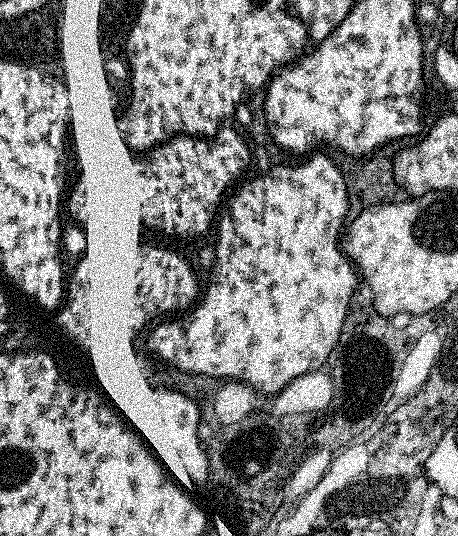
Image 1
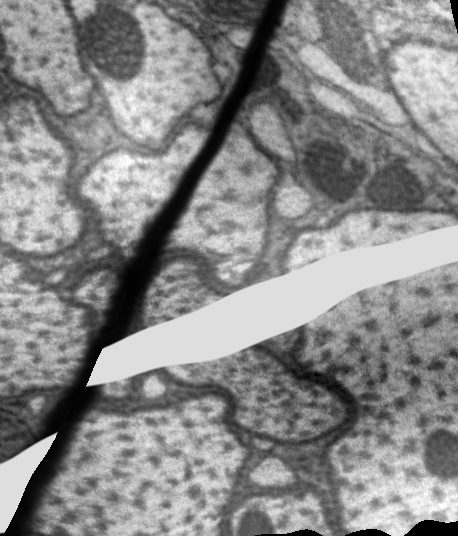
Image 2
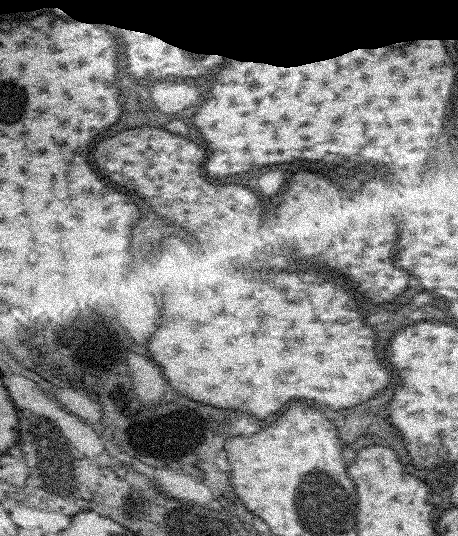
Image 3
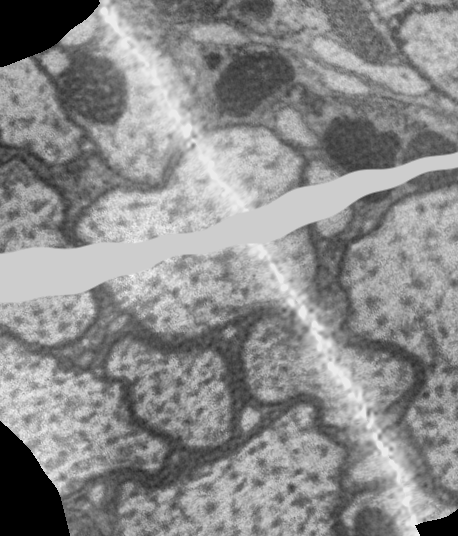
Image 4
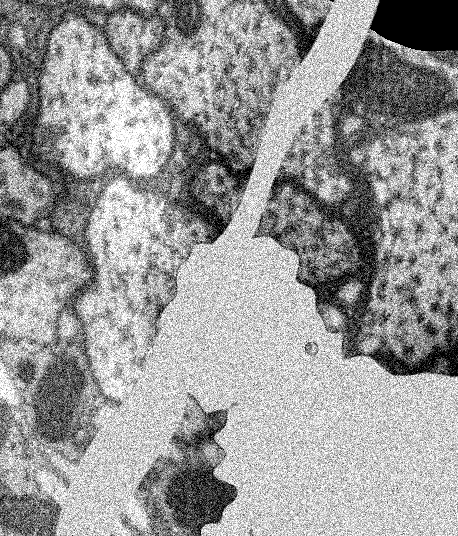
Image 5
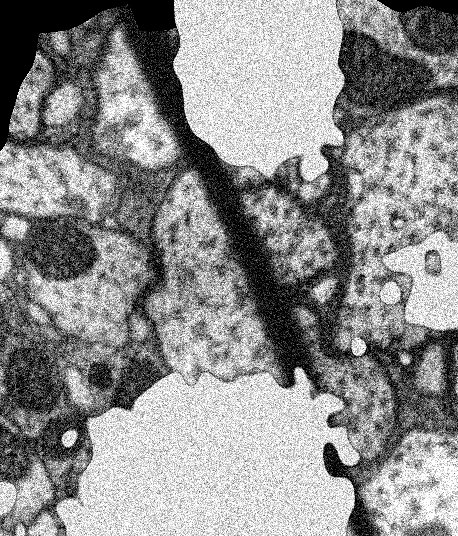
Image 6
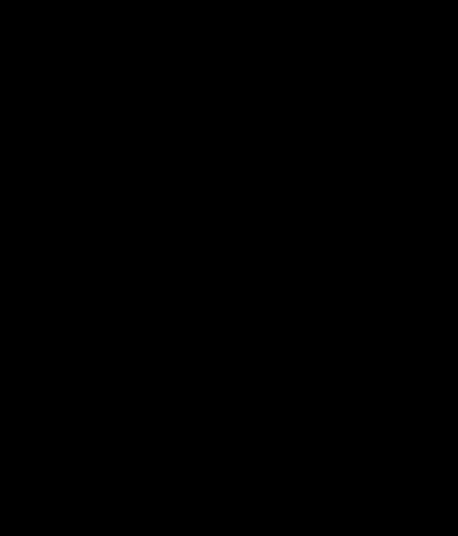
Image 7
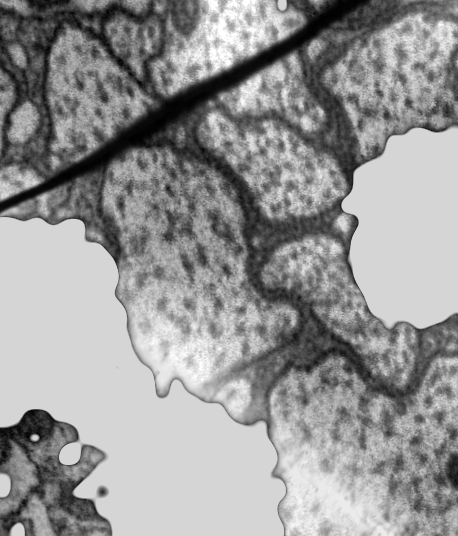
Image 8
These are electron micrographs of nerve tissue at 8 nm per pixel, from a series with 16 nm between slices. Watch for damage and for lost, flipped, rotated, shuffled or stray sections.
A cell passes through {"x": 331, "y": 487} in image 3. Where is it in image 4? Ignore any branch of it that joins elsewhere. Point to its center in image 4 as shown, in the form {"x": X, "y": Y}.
{"x": 136, "y": 106}

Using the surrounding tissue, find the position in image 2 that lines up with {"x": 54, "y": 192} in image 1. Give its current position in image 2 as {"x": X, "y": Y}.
{"x": 109, "y": 418}

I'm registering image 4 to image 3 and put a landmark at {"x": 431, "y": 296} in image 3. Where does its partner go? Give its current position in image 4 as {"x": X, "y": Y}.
{"x": 79, "y": 364}

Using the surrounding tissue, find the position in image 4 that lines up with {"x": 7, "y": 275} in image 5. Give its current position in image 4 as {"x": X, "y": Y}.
{"x": 125, "y": 95}

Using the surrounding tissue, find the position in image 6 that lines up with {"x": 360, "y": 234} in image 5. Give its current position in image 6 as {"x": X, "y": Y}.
{"x": 336, "y": 229}

